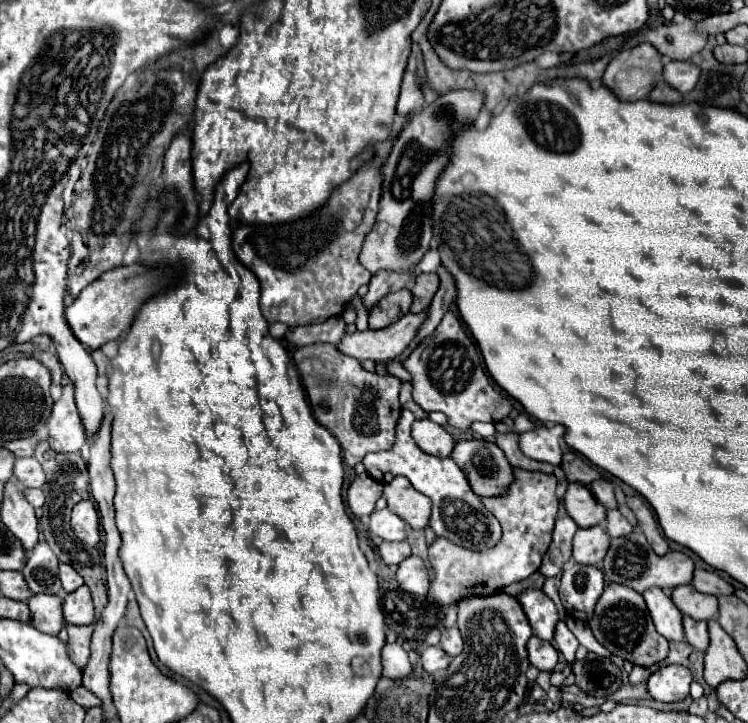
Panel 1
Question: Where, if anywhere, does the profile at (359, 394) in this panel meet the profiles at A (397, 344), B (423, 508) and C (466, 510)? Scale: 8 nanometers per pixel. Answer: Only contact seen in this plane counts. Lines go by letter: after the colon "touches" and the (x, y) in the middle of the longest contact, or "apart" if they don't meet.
A: touches (348, 355)
B: apart
C: touches (393, 441)

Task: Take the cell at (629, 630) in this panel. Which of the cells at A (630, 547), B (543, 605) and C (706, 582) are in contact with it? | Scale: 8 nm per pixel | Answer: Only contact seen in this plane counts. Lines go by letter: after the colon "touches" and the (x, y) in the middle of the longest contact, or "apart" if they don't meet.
A: touches (625, 586)
B: apart
C: apart

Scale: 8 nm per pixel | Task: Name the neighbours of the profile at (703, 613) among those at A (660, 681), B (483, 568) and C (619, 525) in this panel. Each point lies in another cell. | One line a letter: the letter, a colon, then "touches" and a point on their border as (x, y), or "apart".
A: apart
B: apart
C: apart

